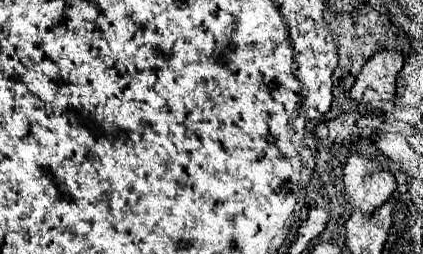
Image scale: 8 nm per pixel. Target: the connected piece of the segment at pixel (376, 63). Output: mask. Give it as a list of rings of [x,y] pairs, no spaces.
[[[377,51],[363,65],[357,81],[351,89],[355,103],[369,103],[381,111],[395,107],[395,77],[403,67],[403,55],[399,51]]]

